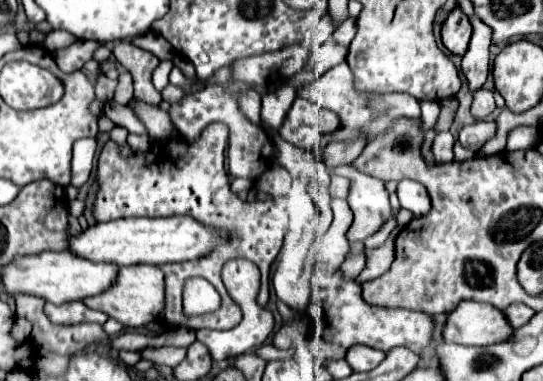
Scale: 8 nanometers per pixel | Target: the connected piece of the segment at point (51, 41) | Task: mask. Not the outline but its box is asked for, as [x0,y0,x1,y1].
[42,31,74,49]

